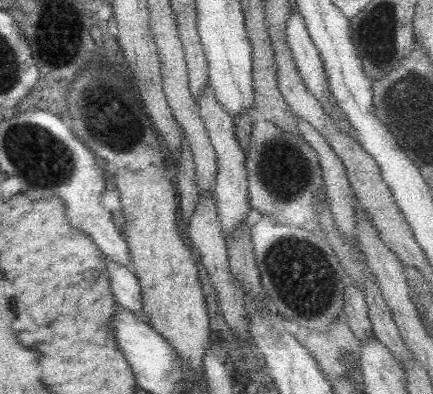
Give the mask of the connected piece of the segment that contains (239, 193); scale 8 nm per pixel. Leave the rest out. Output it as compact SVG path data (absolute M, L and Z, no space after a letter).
M207 84L202 95L198 96L198 100L195 100L195 102L217 159L217 172L214 176L212 197L214 198L221 234L227 240L229 239L227 236L230 236L244 222L247 214L252 210L248 203L248 184L246 181L246 168L244 167L245 156L238 140L235 138L232 117L218 105Z

